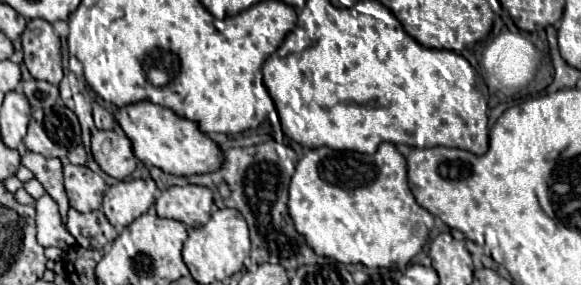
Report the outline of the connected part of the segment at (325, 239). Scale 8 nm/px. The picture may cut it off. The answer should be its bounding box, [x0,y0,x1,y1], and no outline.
[288,142,434,268]

